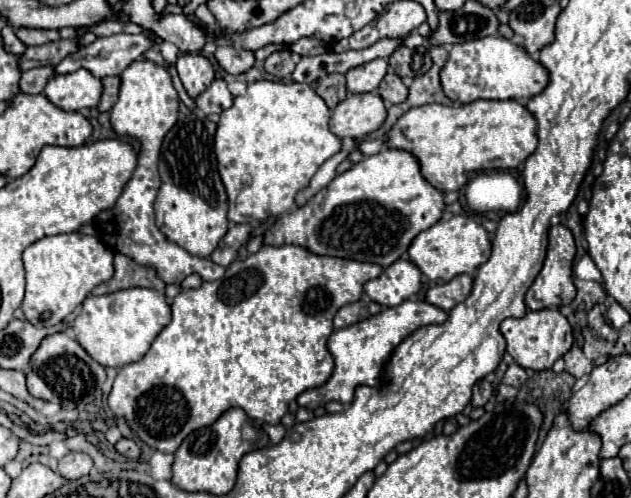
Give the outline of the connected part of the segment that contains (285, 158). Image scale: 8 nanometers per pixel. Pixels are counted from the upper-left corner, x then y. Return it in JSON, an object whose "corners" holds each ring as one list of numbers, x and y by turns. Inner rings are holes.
{"corners":[[255,81,247,85,247,93,241,97,235,97,233,105,221,113,221,119,217,123,217,133,215,133,215,155,217,155,217,169,219,175,223,179,223,185,227,189,229,195,229,221,231,223,259,223,259,221,267,221,267,217,277,217,281,213,287,213,295,207,295,197,301,189,305,189,309,185,309,181,313,179,313,175,317,173,317,169,335,153,341,151,341,139,335,137,329,131,329,107,325,105,325,101,311,89,311,85,307,83,273,83,273,81]]}

